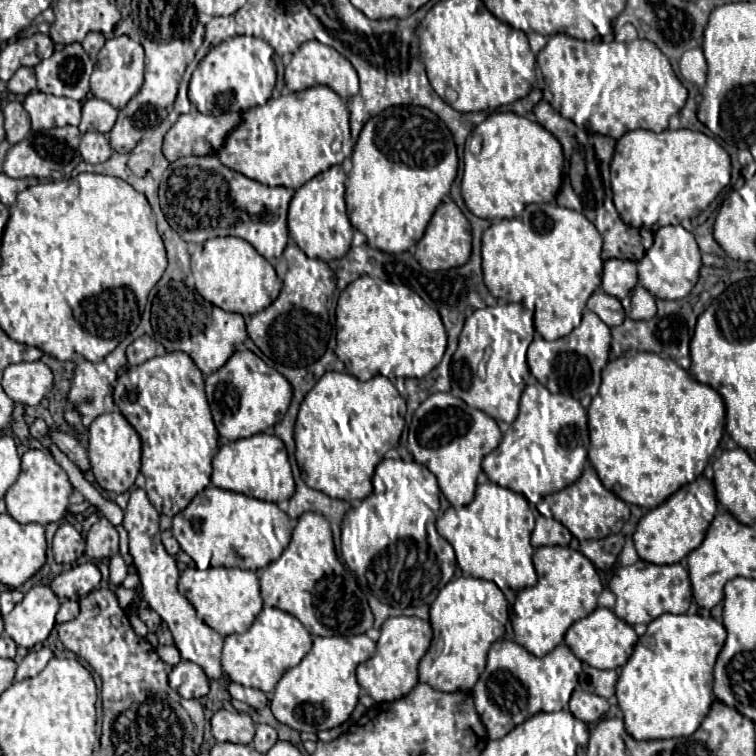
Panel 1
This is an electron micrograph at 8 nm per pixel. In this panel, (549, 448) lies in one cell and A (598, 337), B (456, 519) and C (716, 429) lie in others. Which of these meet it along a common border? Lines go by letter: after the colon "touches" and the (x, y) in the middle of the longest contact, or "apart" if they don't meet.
A: touches (555, 392)
B: touches (512, 491)
C: touches (589, 436)

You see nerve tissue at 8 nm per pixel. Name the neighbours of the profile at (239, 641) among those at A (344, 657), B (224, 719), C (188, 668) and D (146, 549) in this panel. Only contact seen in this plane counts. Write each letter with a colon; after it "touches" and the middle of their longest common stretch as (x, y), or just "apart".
A: touches (293, 667)
B: apart
C: apart
D: touches (220, 657)

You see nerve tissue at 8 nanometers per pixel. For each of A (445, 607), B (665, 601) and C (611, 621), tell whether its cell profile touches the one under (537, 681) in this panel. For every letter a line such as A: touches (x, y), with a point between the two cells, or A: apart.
A: touches (485, 662)
B: apart
C: touches (573, 653)

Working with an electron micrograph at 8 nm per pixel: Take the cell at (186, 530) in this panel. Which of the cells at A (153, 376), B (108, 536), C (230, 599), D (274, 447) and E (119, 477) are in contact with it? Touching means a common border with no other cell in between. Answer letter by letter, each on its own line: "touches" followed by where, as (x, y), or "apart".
A: touches (190, 500)
B: apart
C: touches (226, 567)
D: touches (244, 494)
E: apart

